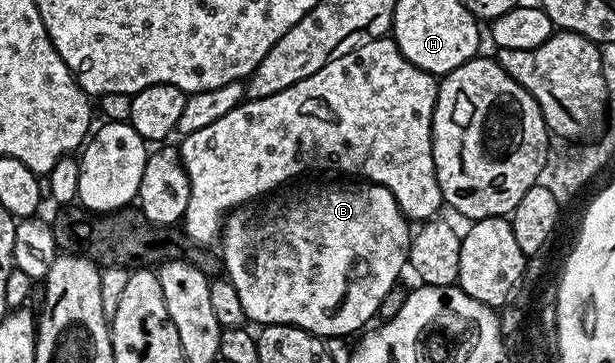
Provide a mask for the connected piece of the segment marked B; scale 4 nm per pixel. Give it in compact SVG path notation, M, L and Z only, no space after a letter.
M368 180L350 182L353 182L350 186L321 186L318 190L305 190L302 194L282 193L277 196L282 196L282 198L274 197L269 200L274 200L274 202L266 201L264 203L266 206L262 210L257 207L260 205L253 204L248 208L238 208L226 217L219 239L219 253L223 259L224 273L229 282L235 284L235 292L239 292L239 301L243 303L246 319L250 323L257 322L258 327L294 326L295 328L303 328L307 333L316 334L318 338L324 340L327 338L345 338L353 333L353 335L356 335L358 332L364 331L377 318L377 309L384 296L398 285L397 277L400 276L401 269L406 269L409 260L411 228L409 230L410 223L407 221L404 212L399 208L395 196L391 196L391 192L387 192L387 188L383 188L378 182Z

